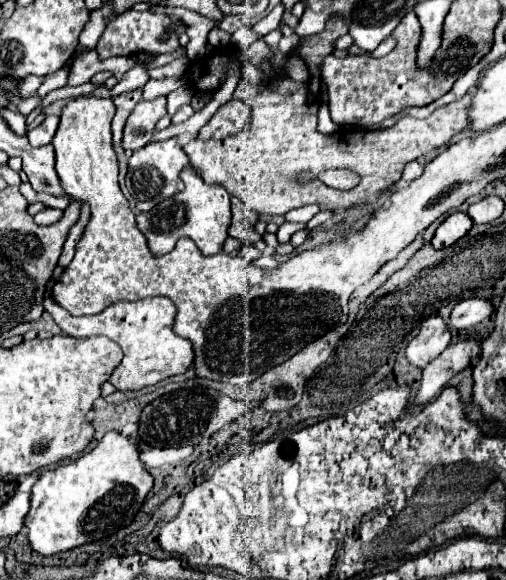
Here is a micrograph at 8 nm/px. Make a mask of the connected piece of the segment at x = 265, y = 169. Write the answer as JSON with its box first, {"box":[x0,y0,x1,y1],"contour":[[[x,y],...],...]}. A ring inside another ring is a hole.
{"box":[184,16,472,216],"contour":[[[334,16],[320,34],[300,42],[300,46],[292,52],[292,56],[286,64],[286,76],[278,82],[278,88],[252,86],[246,80],[246,76],[240,78],[234,98],[242,98],[252,110],[250,122],[246,124],[246,128],[234,136],[224,138],[224,140],[194,138],[184,146],[184,152],[188,154],[190,162],[202,172],[202,178],[206,182],[222,184],[230,192],[230,196],[240,198],[250,210],[254,210],[258,214],[276,216],[276,214],[284,214],[284,212],[290,212],[290,210],[306,206],[306,204],[318,204],[322,210],[334,212],[338,208],[362,206],[362,204],[368,204],[370,200],[378,198],[382,192],[386,192],[392,184],[396,184],[400,180],[402,170],[410,160],[416,160],[436,148],[442,148],[444,144],[448,144],[454,138],[454,134],[468,128],[468,108],[472,104],[470,94],[466,94],[464,98],[460,98],[444,108],[438,108],[436,112],[432,112],[424,120],[412,118],[410,114],[406,114],[392,128],[386,128],[386,130],[364,130],[364,132],[356,132],[356,134],[354,132],[352,134],[320,134],[317,130],[318,99],[321,98],[322,91],[320,66],[324,57],[332,54],[335,50],[334,42],[348,32],[349,28],[344,20]],[[326,170],[352,170],[360,176],[360,184],[354,186],[352,190],[344,192],[344,190],[336,190],[336,188],[326,186],[318,178],[312,178],[308,182],[298,182],[300,174],[318,176]]]}

